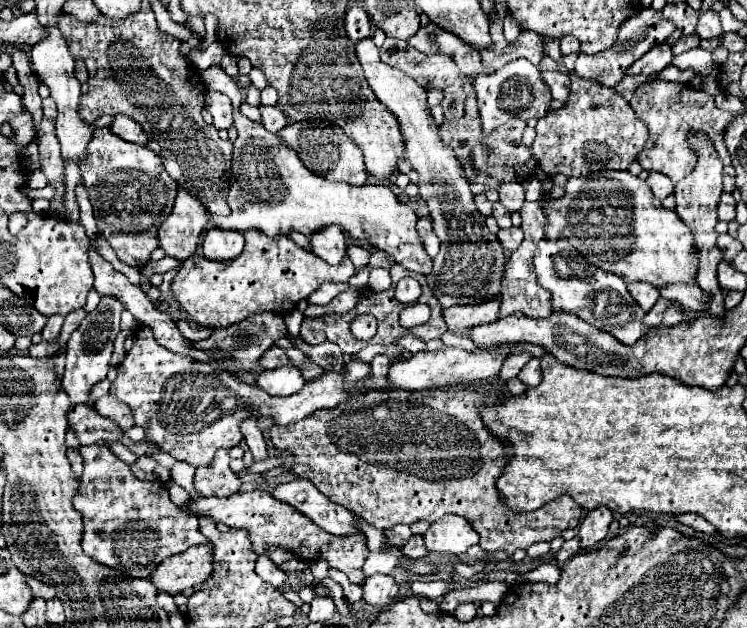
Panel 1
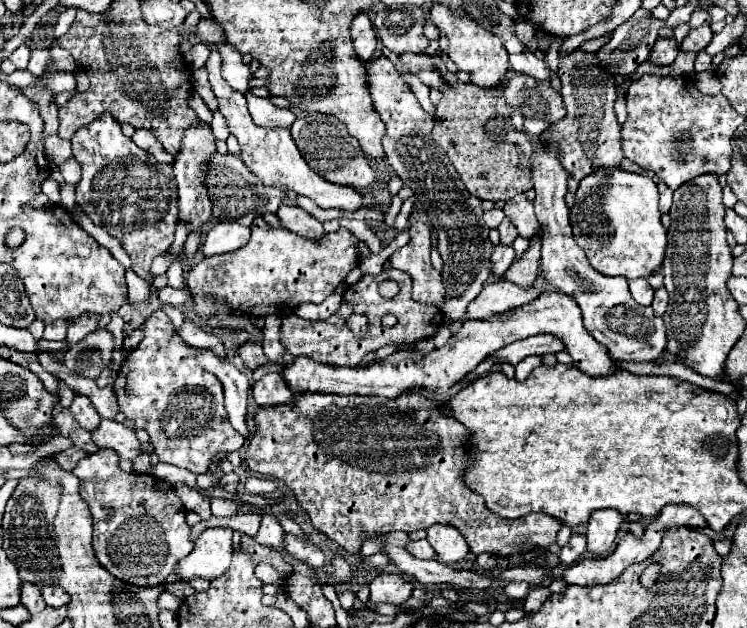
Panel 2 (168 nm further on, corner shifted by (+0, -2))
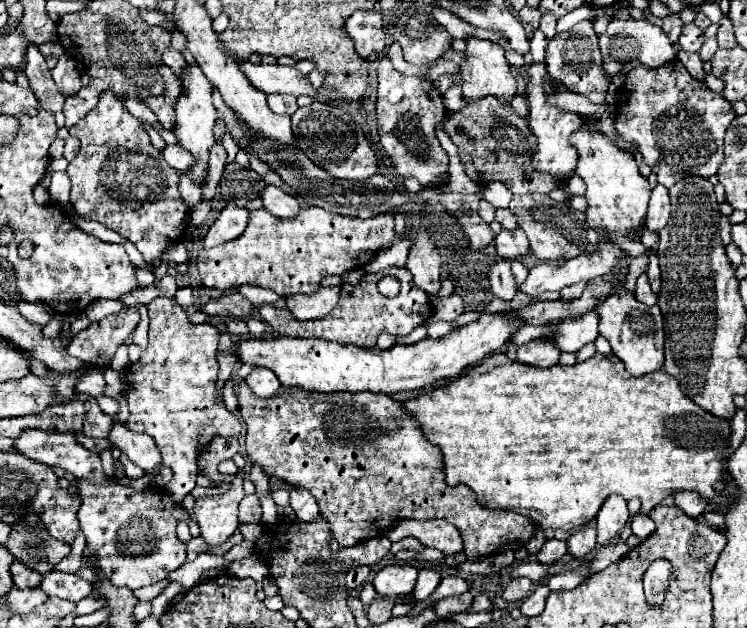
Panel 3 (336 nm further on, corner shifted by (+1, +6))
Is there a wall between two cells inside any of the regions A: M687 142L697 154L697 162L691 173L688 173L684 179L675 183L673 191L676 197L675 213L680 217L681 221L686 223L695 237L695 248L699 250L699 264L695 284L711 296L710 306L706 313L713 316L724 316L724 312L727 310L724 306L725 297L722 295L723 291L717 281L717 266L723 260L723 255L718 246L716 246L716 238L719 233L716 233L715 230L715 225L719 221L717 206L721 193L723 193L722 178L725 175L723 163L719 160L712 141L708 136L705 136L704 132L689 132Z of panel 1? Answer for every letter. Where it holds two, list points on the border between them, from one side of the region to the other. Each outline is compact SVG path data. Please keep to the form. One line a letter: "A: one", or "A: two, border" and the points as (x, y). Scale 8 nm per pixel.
A: one

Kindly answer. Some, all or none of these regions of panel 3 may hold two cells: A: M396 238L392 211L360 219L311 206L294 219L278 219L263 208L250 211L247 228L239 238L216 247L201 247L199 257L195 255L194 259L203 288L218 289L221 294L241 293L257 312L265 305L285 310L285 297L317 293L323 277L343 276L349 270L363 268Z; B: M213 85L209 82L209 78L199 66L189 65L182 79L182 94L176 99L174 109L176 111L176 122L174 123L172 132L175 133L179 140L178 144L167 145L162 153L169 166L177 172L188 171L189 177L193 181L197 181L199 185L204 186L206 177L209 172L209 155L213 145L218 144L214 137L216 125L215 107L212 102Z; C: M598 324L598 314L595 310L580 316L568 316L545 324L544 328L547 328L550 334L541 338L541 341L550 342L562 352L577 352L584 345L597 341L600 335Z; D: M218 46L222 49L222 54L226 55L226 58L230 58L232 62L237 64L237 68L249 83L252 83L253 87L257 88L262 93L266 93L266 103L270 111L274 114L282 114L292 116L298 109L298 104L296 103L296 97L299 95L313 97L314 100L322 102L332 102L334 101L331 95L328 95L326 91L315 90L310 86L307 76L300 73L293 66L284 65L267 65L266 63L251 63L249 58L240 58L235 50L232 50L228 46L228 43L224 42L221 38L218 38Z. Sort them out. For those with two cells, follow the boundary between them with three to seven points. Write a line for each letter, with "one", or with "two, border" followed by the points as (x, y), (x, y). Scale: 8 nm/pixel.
A: two, border (220, 292), (223, 289), (250, 283), (273, 290), (284, 298)
B: two, border (178, 144), (194, 159), (195, 162), (188, 170)
C: one
D: two, border (266, 95), (285, 93), (291, 94), (295, 98)

